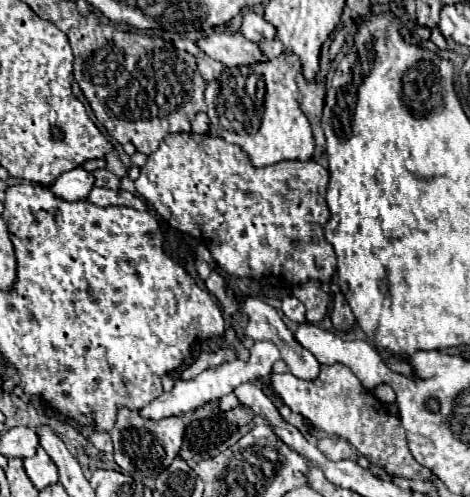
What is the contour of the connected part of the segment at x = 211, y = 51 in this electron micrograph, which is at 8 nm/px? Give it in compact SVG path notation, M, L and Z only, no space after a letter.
M208 32L196 40L196 46L224 66L242 66L264 60L258 46L244 38L242 32Z

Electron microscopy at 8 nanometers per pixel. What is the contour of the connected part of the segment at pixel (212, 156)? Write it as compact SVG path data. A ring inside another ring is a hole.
M178 132L162 140L160 148L148 156L134 184L160 218L172 228L198 238L224 272L250 276L272 286L296 286L310 278L330 282L336 272L336 254L324 236L324 224L330 220L326 206L328 180L328 170L316 160L286 160L256 168L240 146L228 144L224 138Z

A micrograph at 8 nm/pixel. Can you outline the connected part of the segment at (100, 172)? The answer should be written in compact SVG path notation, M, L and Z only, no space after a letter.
M98 168L92 172L94 176L94 186L98 188L110 188L110 190L120 190L120 178L116 174L112 174L106 168Z

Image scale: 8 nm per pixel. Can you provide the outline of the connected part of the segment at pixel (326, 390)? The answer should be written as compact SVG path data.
M334 364L320 367L320 374L314 382L304 382L292 374L270 374L270 384L292 412L302 414L328 436L346 438L374 466L410 480L434 480L434 476L412 458L400 420L386 412L382 402L360 384L348 366Z

